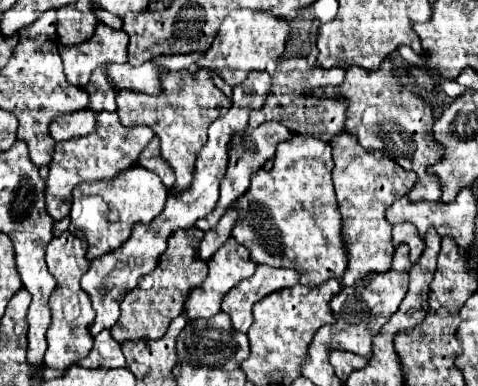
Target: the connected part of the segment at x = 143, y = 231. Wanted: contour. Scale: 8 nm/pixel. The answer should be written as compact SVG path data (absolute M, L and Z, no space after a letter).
M253 71L249 73L249 77L233 87L233 105L229 109L227 115L219 117L219 121L215 121L215 125L211 125L209 129L209 141L205 143L205 147L199 151L197 163L195 163L195 177L191 183L191 189L187 189L187 193L179 193L179 197L175 197L173 193L169 193L167 197L167 205L165 209L151 221L151 225L135 225L135 229L131 231L129 241L125 241L123 247L105 253L103 257L97 257L91 261L89 271L81 277L81 285L83 291L89 293L93 305L95 305L95 323L91 325L93 333L97 335L103 329L111 329L115 325L115 321L119 319L119 305L123 301L123 297L135 289L135 285L139 283L139 279L147 273L151 273L165 247L167 247L167 239L171 233L175 233L177 229L189 229L195 225L197 219L209 215L219 199L219 183L225 177L227 171L227 159L229 159L229 145L235 133L245 131L249 125L249 113L255 109L261 109L265 105L265 99L271 91L271 75L267 71Z

